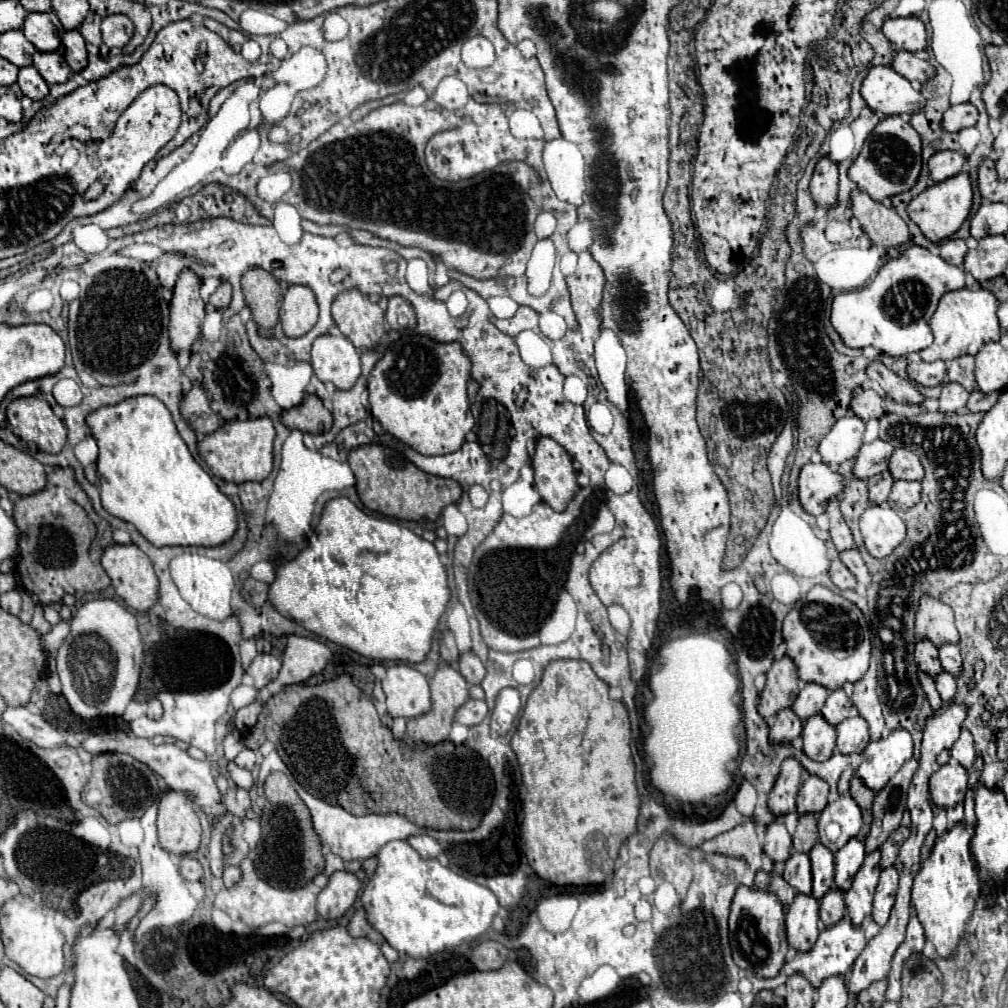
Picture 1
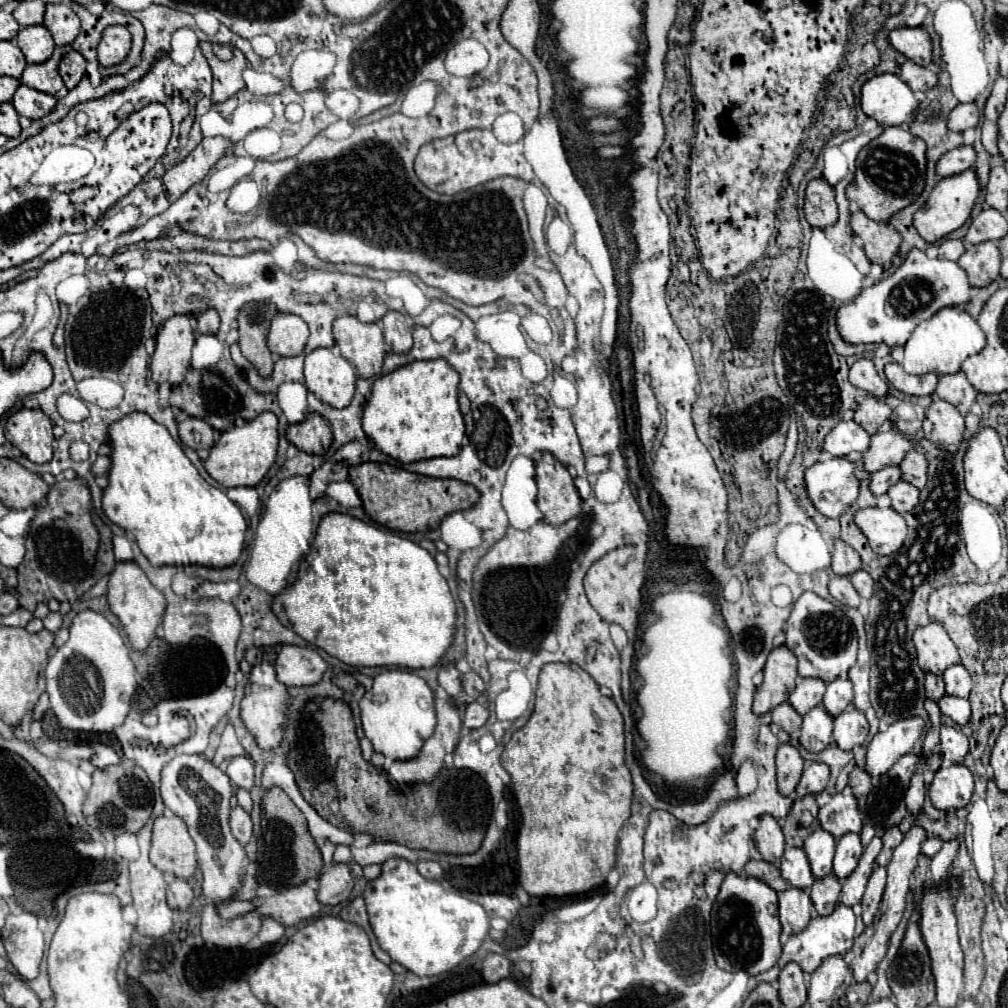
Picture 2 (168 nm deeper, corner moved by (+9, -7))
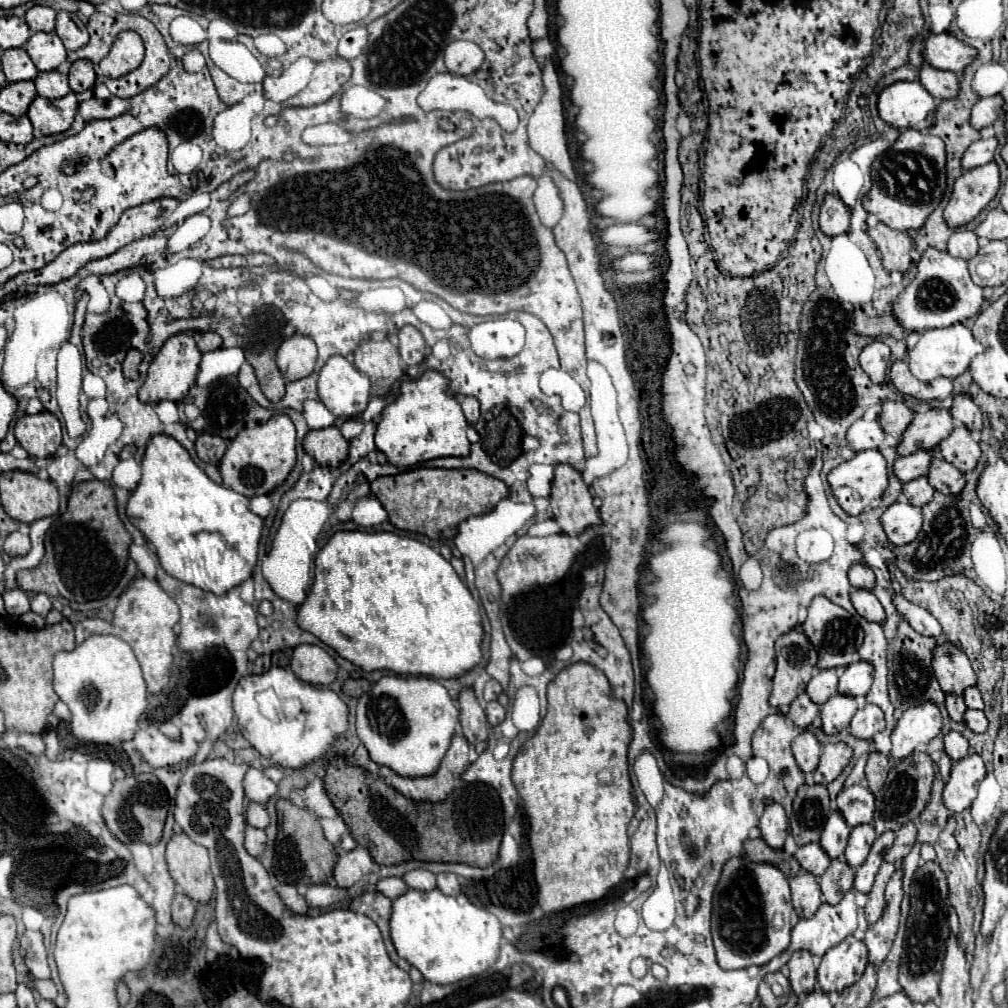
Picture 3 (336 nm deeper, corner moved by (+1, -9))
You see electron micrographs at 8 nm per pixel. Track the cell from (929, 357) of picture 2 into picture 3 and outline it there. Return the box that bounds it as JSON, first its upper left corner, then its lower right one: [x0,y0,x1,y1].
[909,322,985,382]

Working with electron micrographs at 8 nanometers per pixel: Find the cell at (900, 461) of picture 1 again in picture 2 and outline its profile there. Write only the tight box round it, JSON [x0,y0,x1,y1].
[899,450,927,490]

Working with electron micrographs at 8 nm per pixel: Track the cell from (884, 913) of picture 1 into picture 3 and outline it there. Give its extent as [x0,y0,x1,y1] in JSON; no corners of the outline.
[865,862,895,924]

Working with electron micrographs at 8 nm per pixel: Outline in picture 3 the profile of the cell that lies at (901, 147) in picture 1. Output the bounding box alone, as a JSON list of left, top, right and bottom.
[863,128,945,230]

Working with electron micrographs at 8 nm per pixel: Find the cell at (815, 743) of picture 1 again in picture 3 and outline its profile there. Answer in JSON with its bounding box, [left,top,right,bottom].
[821,694,857,734]

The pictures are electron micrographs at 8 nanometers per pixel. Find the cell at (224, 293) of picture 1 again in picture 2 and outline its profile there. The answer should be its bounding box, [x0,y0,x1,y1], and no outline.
[197,308,219,334]

